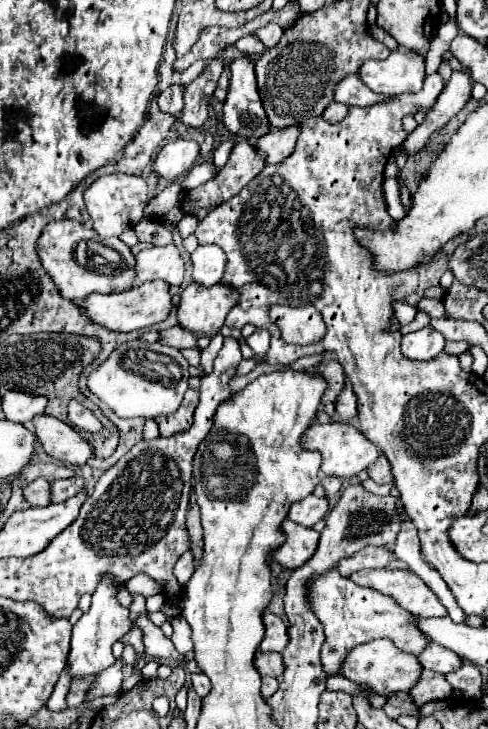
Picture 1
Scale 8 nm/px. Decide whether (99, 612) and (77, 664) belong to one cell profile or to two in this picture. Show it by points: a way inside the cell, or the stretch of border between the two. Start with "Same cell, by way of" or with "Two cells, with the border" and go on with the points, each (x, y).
Same cell, by way of (80, 638)

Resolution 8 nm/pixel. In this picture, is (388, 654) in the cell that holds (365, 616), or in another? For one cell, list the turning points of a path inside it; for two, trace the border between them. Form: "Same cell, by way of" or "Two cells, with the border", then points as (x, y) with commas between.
Two cells, with the border (345, 659), (355, 647), (377, 639), (391, 640), (394, 646), (402, 650), (402, 652), (417, 655)

